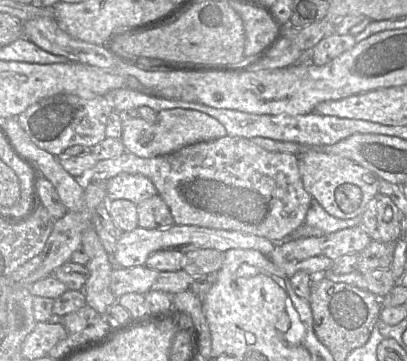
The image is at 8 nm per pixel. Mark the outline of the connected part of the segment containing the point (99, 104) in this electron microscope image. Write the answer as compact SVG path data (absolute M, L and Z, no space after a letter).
M75 94L54 95L30 106L17 117L21 128L41 149L54 156L74 145L92 148L106 138L107 118L113 108L107 96L83 98Z

